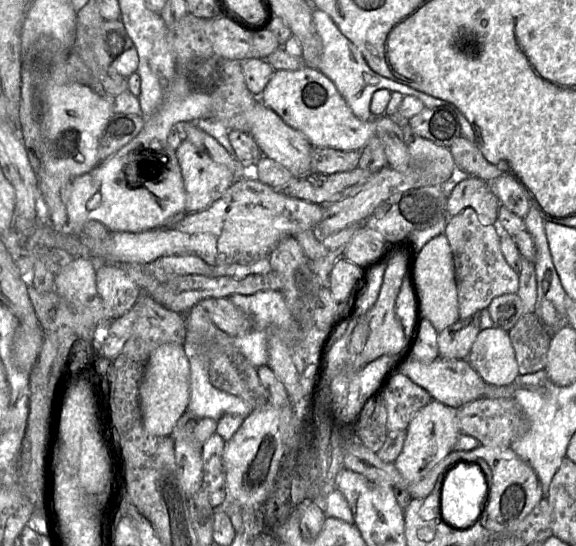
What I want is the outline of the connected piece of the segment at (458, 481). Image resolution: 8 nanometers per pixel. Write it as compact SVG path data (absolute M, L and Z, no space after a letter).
M460 462L445 475L441 485L441 513L451 526L462 526L483 507L488 479L476 463Z

